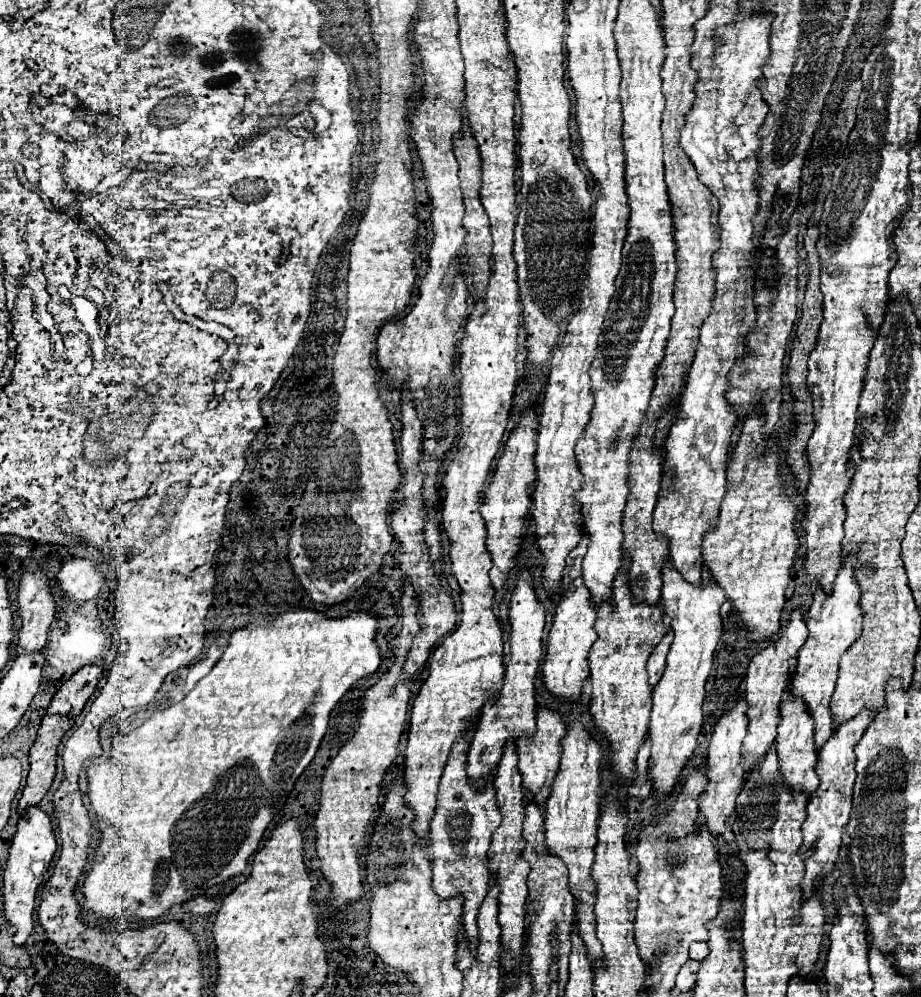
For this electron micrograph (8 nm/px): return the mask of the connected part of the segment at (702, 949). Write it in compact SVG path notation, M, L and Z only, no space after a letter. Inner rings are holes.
M693 942L690 945L690 958L702 961L709 954L709 948L705 942Z

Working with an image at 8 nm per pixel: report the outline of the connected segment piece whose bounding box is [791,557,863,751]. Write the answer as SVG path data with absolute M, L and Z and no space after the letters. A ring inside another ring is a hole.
M845 559L843 569L839 571L835 579L835 587L831 595L825 595L821 589L815 591L813 595L813 605L807 611L807 629L809 637L805 645L799 651L797 657L797 667L795 675L791 679L791 691L795 697L803 699L807 705L807 711L813 715L815 721L815 747L817 751L823 747L825 739L829 739L831 731L831 695L835 691L835 681L837 681L837 671L839 671L839 659L841 655L859 639L861 635L861 607L859 607L859 597L861 589L853 579L853 563L855 559Z

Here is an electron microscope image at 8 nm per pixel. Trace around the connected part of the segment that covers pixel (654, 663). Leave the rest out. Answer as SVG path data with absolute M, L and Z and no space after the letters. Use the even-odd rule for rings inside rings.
M669 631L665 635L665 639L661 639L661 643L653 649L649 661L647 661L647 673L649 673L649 685L655 687L665 671L665 657L669 653L669 647L671 647L671 641L673 641L673 633Z

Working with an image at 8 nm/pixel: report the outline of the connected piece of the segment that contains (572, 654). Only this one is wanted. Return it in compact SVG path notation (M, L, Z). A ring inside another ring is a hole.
M583 535L583 541L569 553L567 557L567 565L563 571L563 597L557 603L557 613L553 619L553 627L547 639L547 655L545 655L545 663L543 663L543 683L545 689L569 703L575 703L581 697L583 691L583 681L589 677L589 669L587 669L587 653L591 651L593 643L595 643L595 619L597 619L597 611L595 607L589 603L589 589L583 583L581 577L581 561L583 555L587 551L589 545L589 537Z

